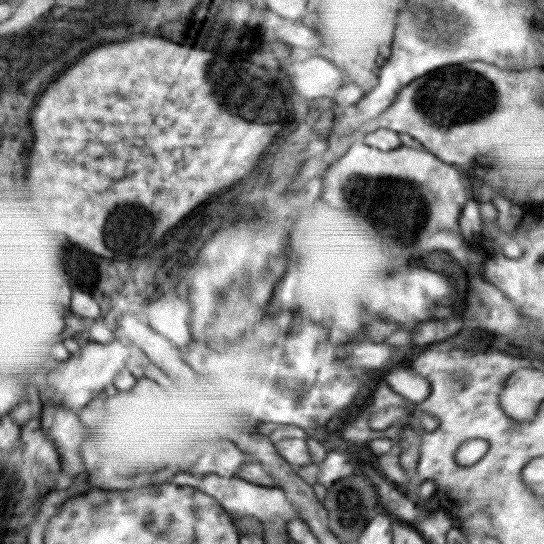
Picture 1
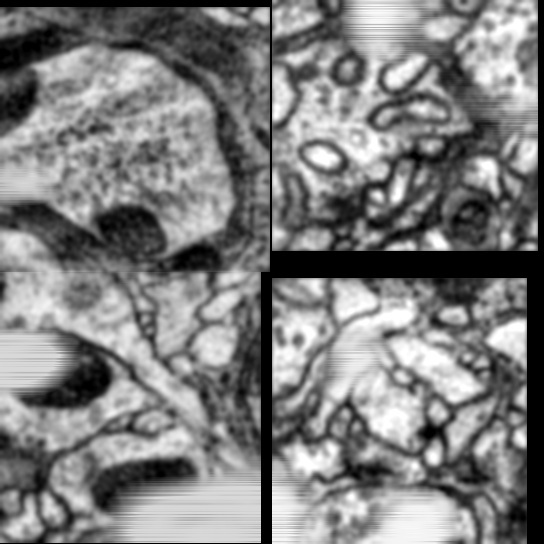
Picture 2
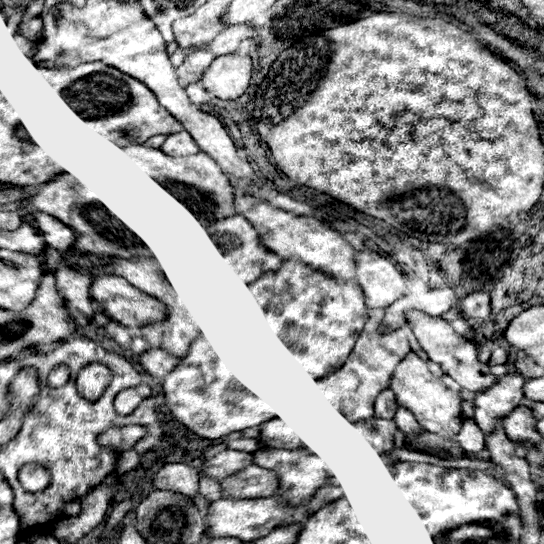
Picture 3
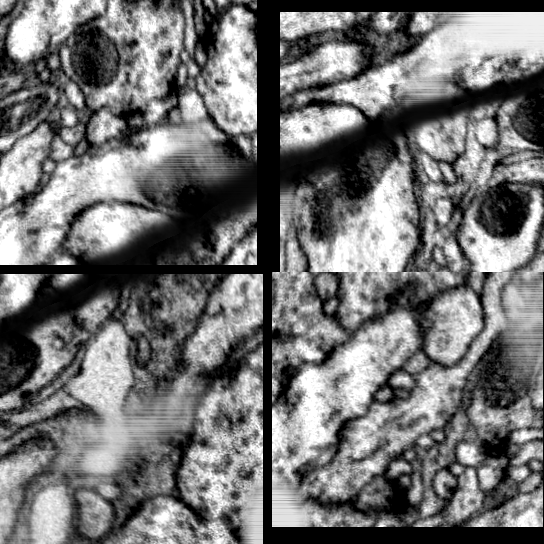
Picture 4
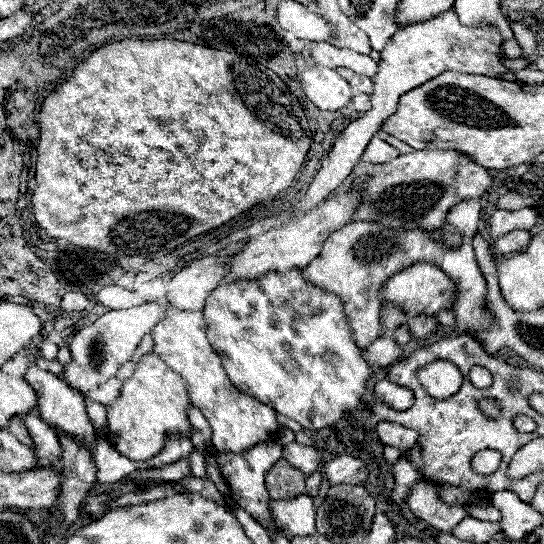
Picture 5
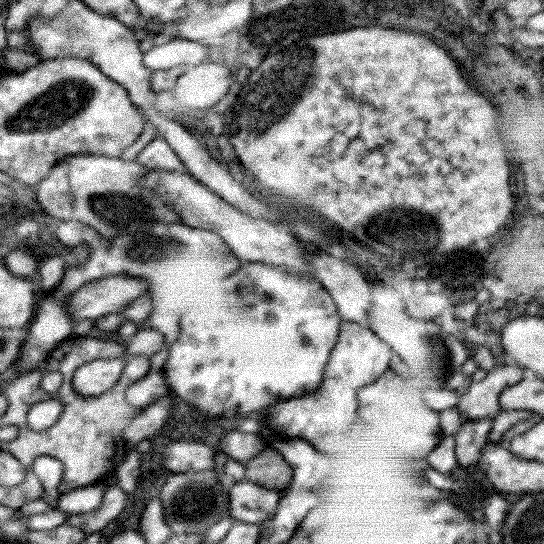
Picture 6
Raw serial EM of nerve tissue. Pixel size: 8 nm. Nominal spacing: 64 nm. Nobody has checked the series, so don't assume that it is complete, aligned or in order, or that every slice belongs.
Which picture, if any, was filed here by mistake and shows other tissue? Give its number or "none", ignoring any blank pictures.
4

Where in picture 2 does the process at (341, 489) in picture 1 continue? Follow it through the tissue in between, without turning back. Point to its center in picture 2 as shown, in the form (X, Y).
(470, 222)

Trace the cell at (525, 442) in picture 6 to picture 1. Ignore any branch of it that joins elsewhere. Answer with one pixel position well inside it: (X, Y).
(7, 435)

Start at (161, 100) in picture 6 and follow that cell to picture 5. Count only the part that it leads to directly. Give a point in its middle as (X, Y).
(361, 102)

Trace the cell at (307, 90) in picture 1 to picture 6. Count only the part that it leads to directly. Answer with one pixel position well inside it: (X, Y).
(199, 87)

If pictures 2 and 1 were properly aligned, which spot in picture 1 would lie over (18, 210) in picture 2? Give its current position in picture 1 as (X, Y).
(233, 199)

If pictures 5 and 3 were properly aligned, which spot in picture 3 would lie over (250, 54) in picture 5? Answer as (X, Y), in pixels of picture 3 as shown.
(302, 32)

